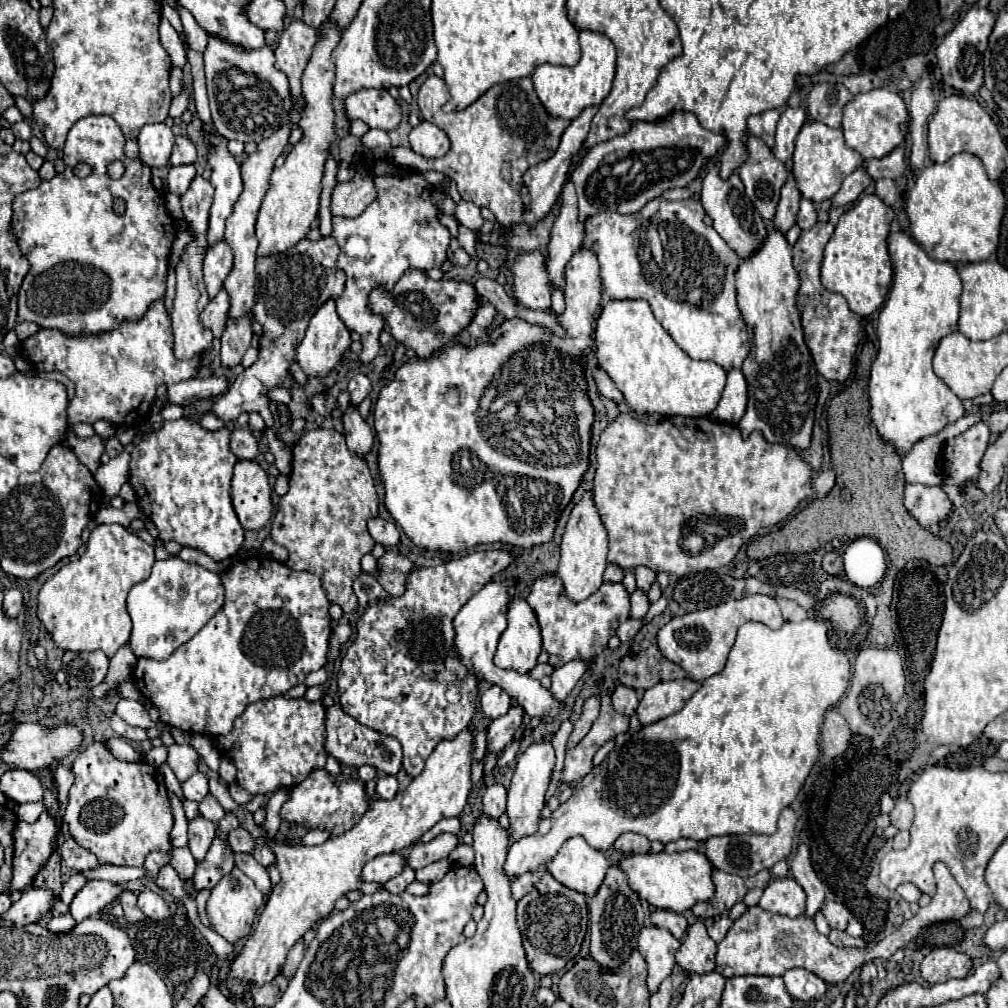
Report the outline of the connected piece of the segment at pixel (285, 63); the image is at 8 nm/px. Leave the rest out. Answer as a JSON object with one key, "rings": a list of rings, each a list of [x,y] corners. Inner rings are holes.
{"rings":[[[293,18],[293,20],[289,22],[289,26],[283,30],[283,34],[281,34],[281,38],[279,38],[279,46],[275,48],[275,58],[277,58],[275,66],[277,66],[281,72],[287,74],[289,84],[291,84],[291,96],[293,96],[295,100],[301,96],[301,74],[303,74],[307,62],[309,62],[309,56],[311,56],[315,38],[317,38],[315,28],[307,26],[303,20]]]}

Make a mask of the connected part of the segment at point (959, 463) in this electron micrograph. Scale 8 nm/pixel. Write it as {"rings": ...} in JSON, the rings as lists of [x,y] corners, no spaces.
{"rings":[[[977,422],[963,434],[955,436],[945,444],[943,450],[943,470],[947,466],[947,476],[951,484],[963,486],[963,482],[973,480],[979,474],[979,458],[989,444],[989,428],[985,422]]]}

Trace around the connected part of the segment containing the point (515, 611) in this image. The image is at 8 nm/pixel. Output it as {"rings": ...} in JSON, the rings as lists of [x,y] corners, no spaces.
{"rings":[[[513,598],[509,604],[507,622],[509,626],[501,634],[493,662],[503,670],[529,674],[537,666],[537,656],[541,654],[537,618],[525,600]]]}

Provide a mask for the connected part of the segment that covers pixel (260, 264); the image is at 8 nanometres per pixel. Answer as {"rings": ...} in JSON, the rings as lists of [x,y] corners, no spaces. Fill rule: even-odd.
{"rings":[[[303,238],[295,248],[283,254],[271,254],[257,258],[257,302],[253,306],[255,320],[263,326],[263,338],[259,348],[259,358],[253,366],[245,368],[243,374],[235,378],[231,390],[223,394],[217,402],[211,404],[209,412],[221,418],[225,424],[235,422],[241,412],[259,412],[267,424],[269,448],[275,456],[275,466],[281,474],[291,472],[291,452],[285,450],[285,444],[275,436],[275,422],[269,410],[267,392],[273,386],[289,386],[291,378],[287,372],[289,362],[295,358],[295,348],[305,336],[305,328],[313,312],[329,298],[337,298],[343,292],[343,274],[335,270],[339,246],[333,238],[321,238],[319,242],[311,242]]]}

